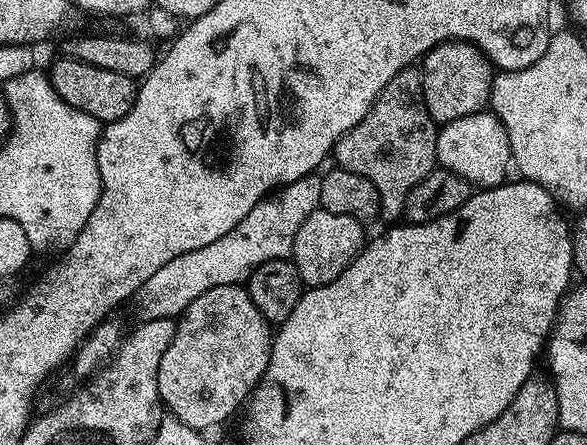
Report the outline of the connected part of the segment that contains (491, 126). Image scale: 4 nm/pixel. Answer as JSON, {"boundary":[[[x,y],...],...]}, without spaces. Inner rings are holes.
{"boundary":[[[488,110],[454,119],[443,125],[437,131],[435,152],[437,163],[441,167],[466,178],[470,184],[481,189],[505,183],[508,166],[510,168],[512,164],[509,135],[501,120]]]}

